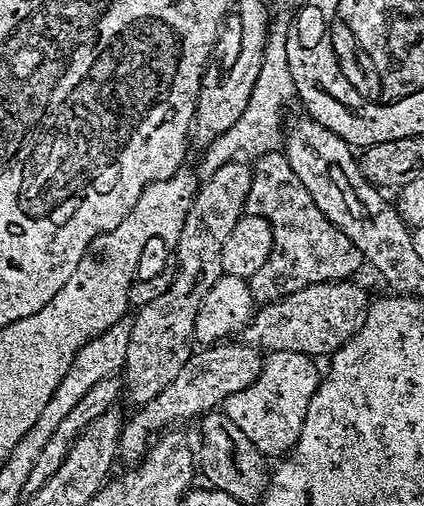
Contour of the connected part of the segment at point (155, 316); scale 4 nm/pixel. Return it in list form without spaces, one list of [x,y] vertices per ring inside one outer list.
[[[243,159],[226,162],[201,183],[194,202],[186,214],[182,234],[174,252],[180,255],[180,269],[175,270],[172,285],[152,302],[142,305],[136,312],[130,330],[130,342],[122,369],[122,384],[126,396],[136,406],[158,398],[162,390],[174,382],[187,360],[194,353],[194,322],[202,306],[202,298],[210,294],[210,286],[225,275],[222,250],[230,232],[245,215],[244,203],[250,194],[253,165]]]

